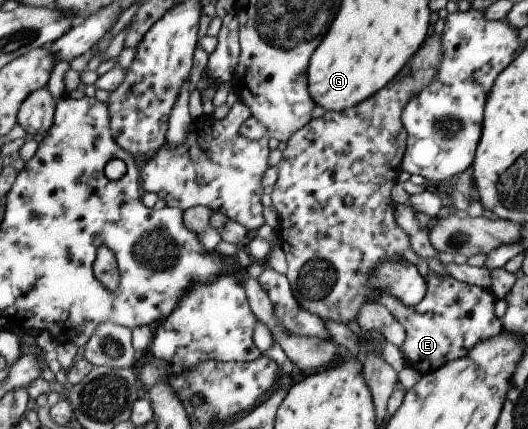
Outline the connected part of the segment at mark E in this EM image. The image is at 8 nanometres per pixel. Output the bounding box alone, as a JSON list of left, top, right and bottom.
[375,271,502,373]

